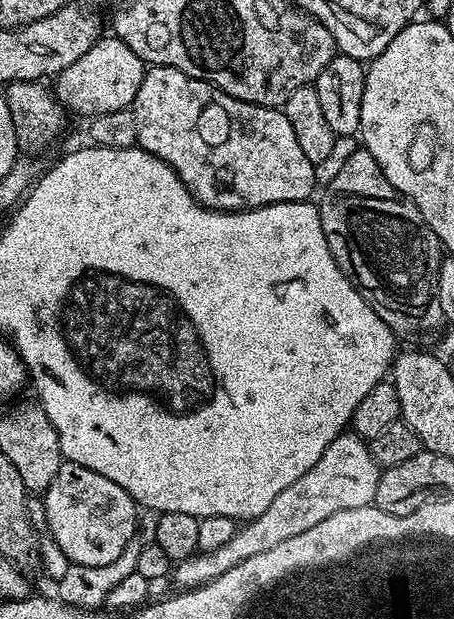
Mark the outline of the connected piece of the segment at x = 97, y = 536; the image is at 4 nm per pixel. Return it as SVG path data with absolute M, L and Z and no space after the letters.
M63 460L56 479L46 489L44 502L49 535L71 565L104 567L120 559L120 551L138 531L140 509L128 491L116 487L112 479L104 479L104 475L71 461Z

